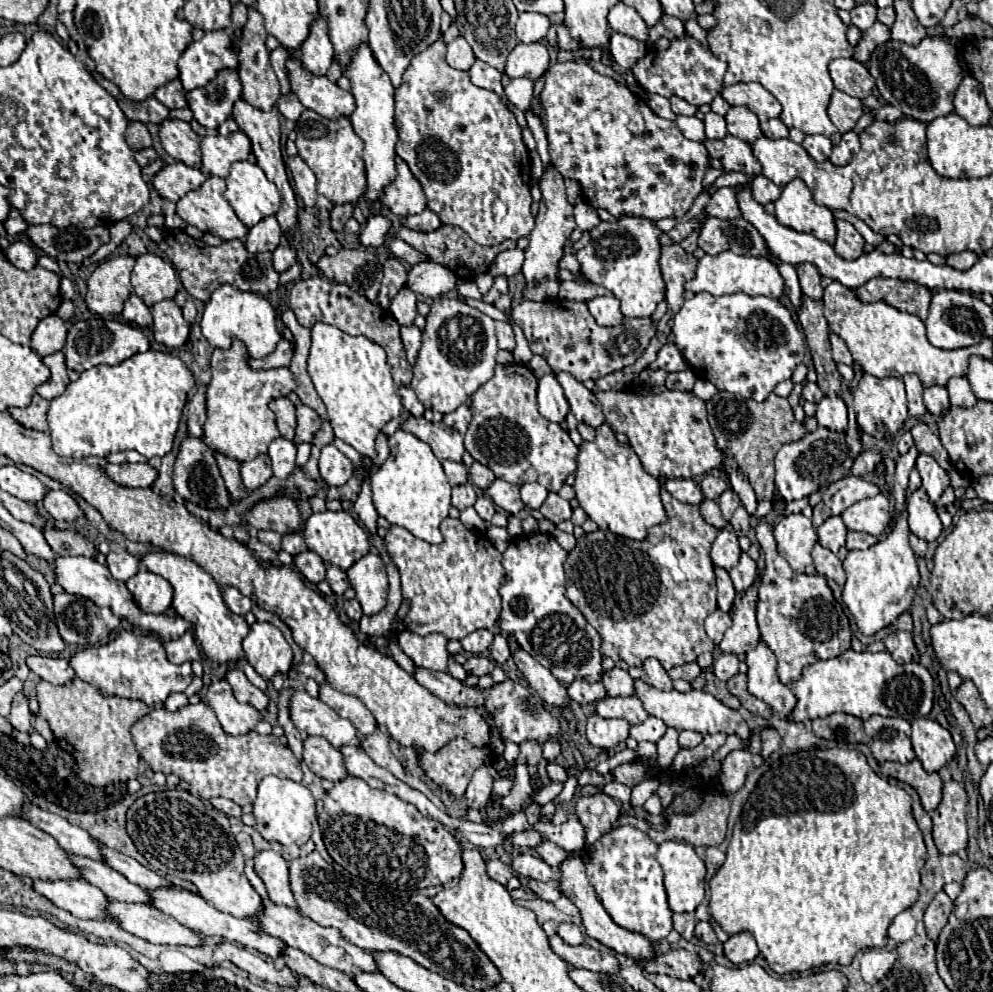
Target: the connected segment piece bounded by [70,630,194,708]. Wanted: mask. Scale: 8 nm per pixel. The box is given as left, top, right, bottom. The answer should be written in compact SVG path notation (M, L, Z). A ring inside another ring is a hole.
M122 630L116 640L104 646L86 646L78 650L70 658L70 664L80 680L96 686L102 694L142 700L150 708L164 702L172 692L184 692L194 678L188 662L180 666L168 662L160 638L152 634L138 634L134 630Z

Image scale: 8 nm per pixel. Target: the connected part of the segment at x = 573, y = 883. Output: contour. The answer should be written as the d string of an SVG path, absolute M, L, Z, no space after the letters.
M568 858L568 860L560 866L560 870L562 870L562 880L560 880L562 894L564 894L566 898L570 898L570 900L580 908L582 922L584 922L586 934L588 934L590 938L596 938L596 940L602 942L604 946L608 946L608 948L612 948L614 952L624 954L624 956L628 956L628 958L632 958L632 960L650 960L650 958L654 956L652 942L650 942L646 936L642 936L642 934L638 934L638 932L630 932L630 930L618 926L618 924L610 918L610 914L608 914L608 912L604 910L604 906L600 904L600 900L598 900L594 888L590 886L588 876L586 876L586 872L584 872L584 862L582 862L580 858Z

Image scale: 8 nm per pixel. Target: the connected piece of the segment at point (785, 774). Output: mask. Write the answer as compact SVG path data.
M812 750L812 752L796 752L790 756L782 756L778 762L770 766L770 770L758 780L756 790L750 794L748 802L742 808L740 818L736 820L732 840L726 850L726 862L718 868L718 872L710 880L710 916L720 924L720 928L728 934L750 932L762 956L770 964L770 968L784 976L792 972L804 972L818 968L822 964L850 964L854 954L864 948L882 948L888 940L888 926L896 914L910 908L918 900L918 886L920 886L920 868L926 862L926 846L922 840L922 832L916 826L910 808L910 796L888 782L888 778L878 776L866 762L866 756L858 750Z

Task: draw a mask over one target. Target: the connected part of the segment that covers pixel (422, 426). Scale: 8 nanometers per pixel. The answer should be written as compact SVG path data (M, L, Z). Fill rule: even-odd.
M408 416L400 428L404 432L414 434L418 440L430 444L432 452L436 454L438 460L452 460L452 462L462 462L464 454L464 438L456 430L448 428L444 422L428 422L426 418L414 418Z

